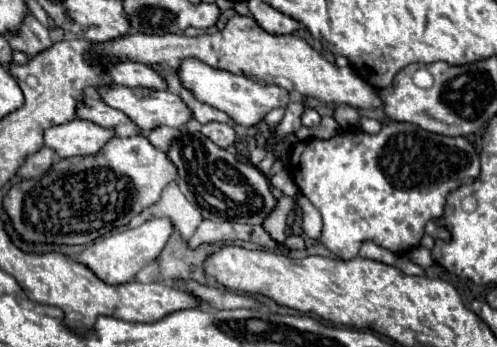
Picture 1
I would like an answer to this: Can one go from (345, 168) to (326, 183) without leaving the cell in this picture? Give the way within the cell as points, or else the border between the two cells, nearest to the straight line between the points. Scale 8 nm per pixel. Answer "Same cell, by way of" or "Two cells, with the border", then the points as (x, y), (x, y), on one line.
Same cell, by way of (339, 175)

